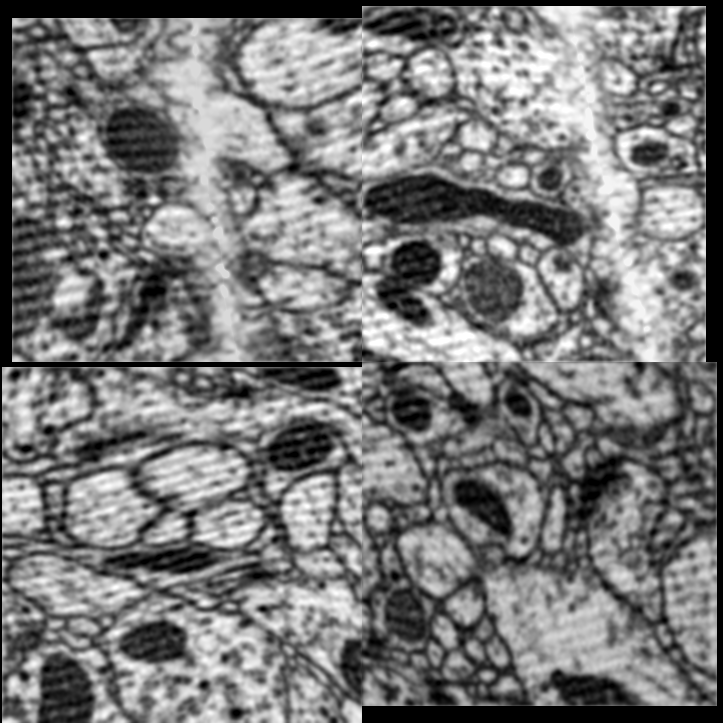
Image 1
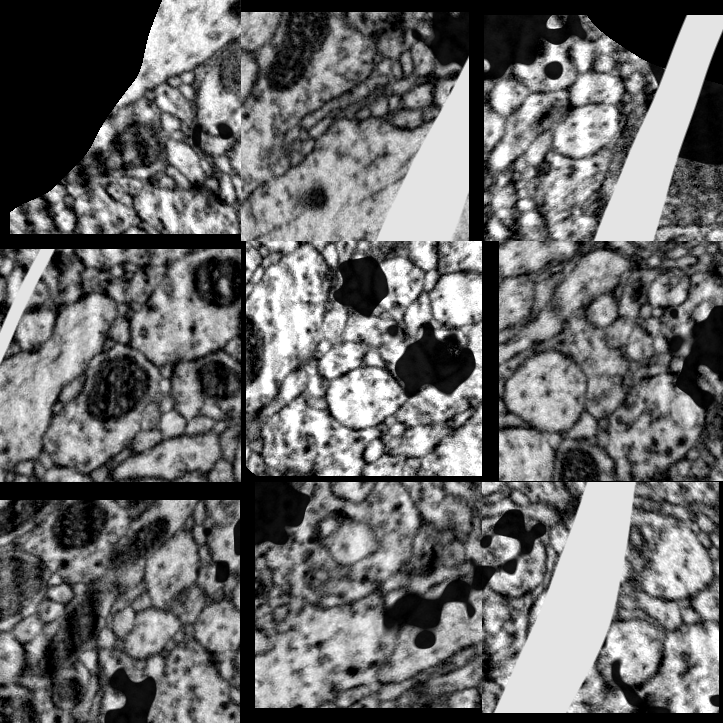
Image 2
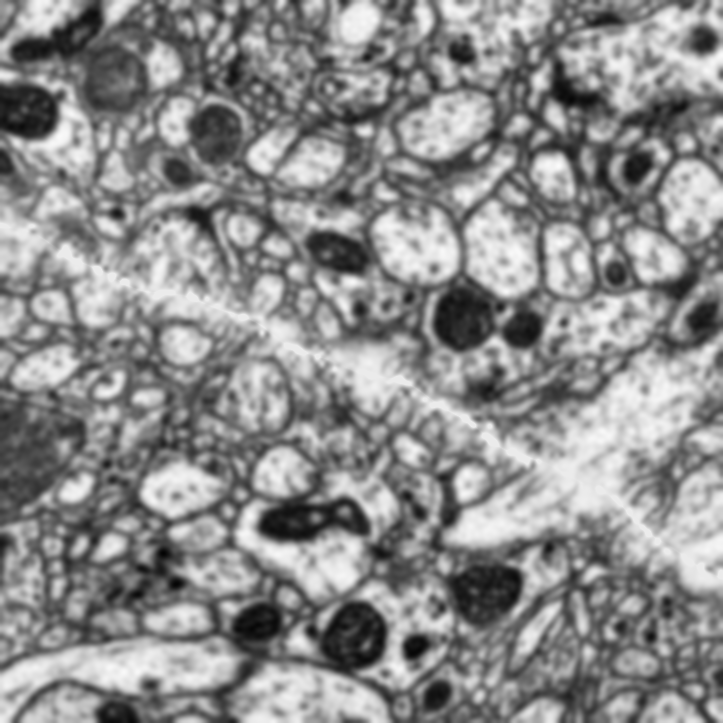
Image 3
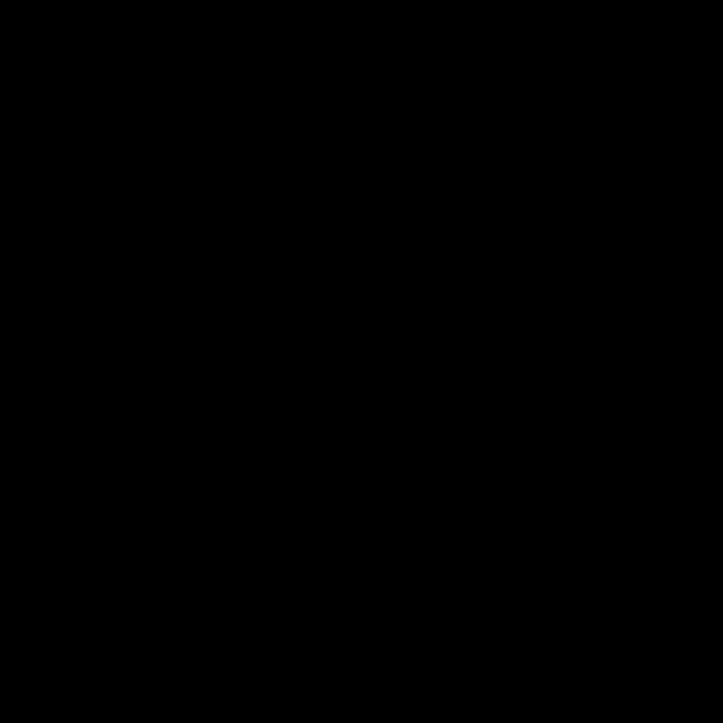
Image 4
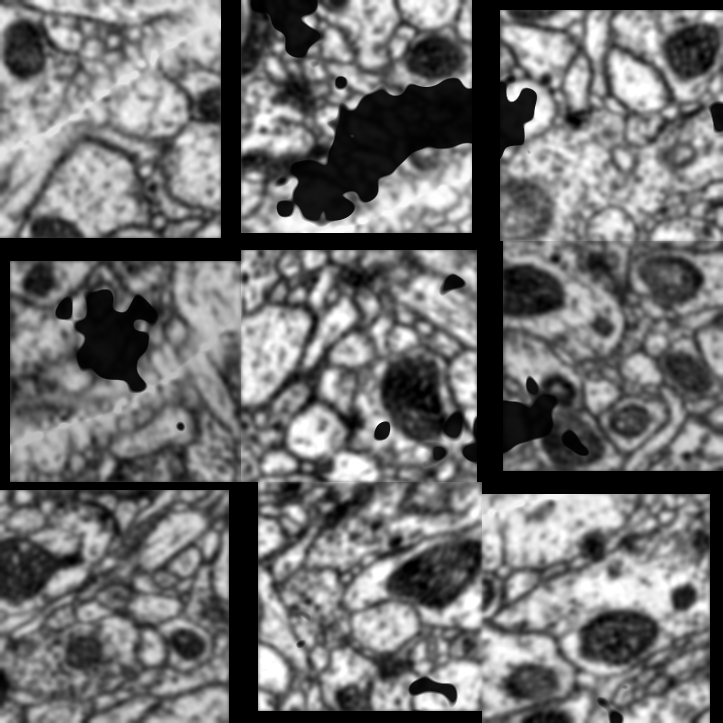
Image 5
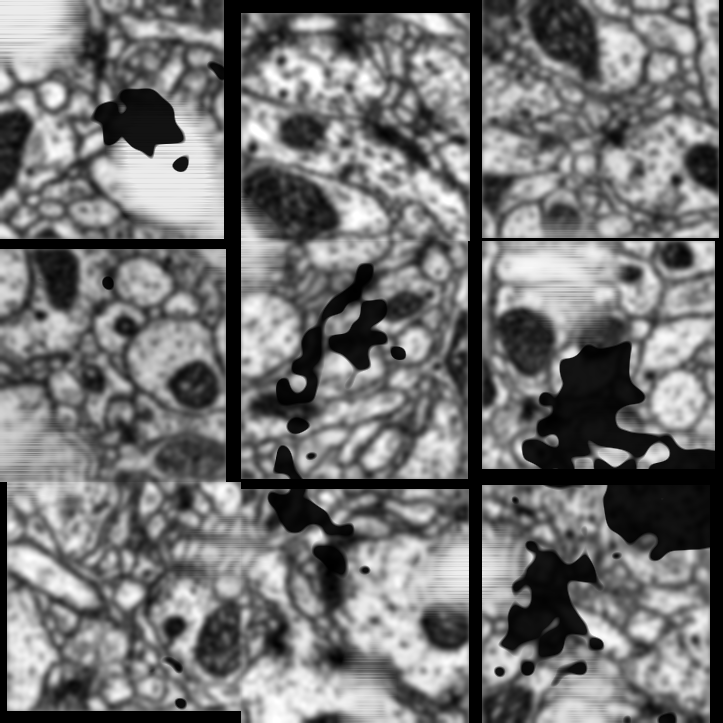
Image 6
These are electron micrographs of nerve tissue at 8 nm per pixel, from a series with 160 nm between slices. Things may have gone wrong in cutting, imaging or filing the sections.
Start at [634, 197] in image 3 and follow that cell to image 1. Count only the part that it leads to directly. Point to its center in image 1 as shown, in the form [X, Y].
[357, 560]

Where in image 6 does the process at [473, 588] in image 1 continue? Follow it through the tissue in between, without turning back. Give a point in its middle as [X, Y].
[225, 497]

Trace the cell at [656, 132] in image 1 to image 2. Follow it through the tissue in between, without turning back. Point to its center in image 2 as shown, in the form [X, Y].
[599, 271]

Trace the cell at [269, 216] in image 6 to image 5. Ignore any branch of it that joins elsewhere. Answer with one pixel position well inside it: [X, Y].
[457, 578]

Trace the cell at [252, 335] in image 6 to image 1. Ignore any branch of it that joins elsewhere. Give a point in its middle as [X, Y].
[12, 505]

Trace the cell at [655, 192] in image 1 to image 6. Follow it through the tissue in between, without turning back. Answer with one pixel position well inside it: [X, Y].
[348, 246]

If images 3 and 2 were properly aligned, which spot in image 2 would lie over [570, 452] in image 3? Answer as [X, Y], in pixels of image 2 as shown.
[363, 188]

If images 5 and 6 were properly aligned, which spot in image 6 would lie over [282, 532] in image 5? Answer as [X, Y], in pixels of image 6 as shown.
[455, 159]

